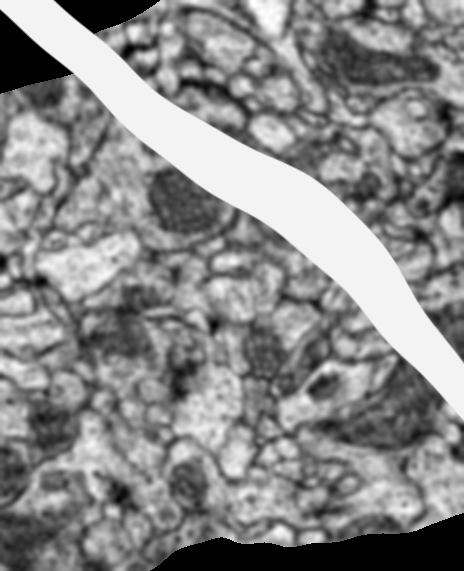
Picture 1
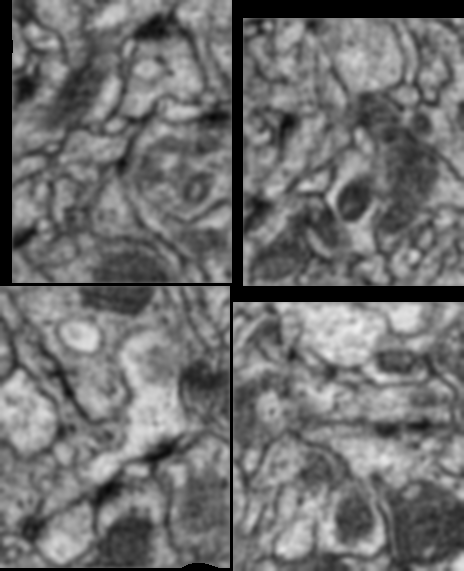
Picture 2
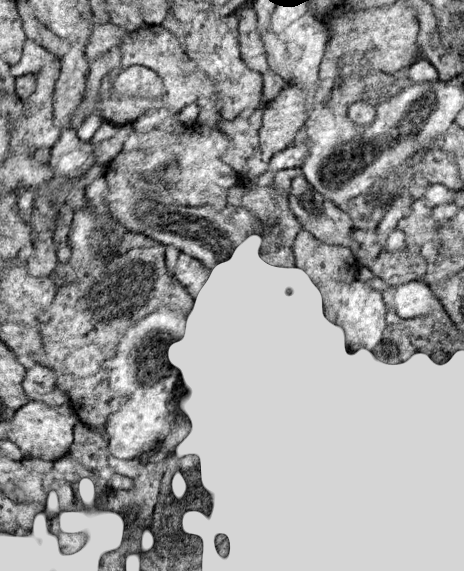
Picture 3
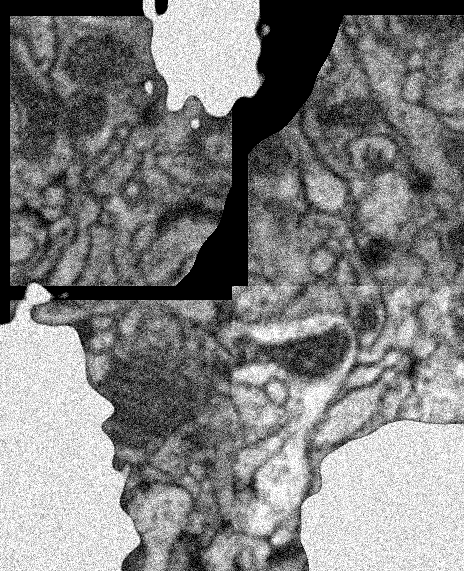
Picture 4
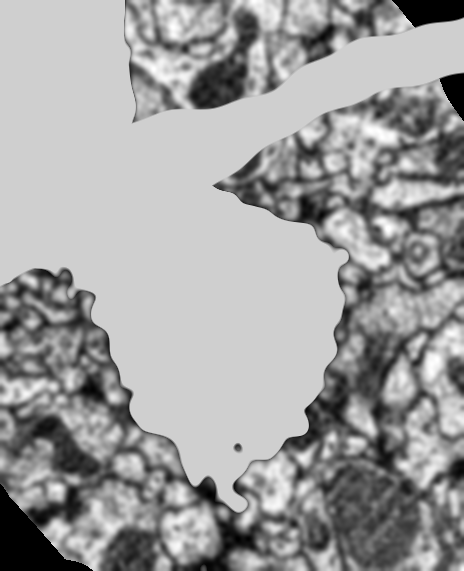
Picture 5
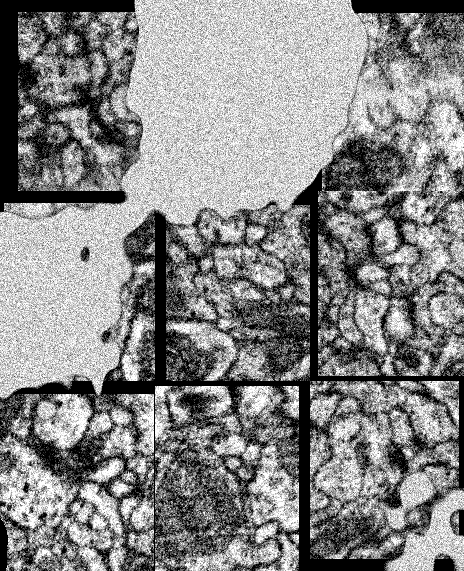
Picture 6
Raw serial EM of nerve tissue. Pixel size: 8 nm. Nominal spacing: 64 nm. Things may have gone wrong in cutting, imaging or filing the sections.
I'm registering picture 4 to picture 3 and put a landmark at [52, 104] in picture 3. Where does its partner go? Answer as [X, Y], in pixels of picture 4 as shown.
[88, 256]

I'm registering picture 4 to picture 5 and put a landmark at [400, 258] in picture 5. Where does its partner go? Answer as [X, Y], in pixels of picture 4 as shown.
[384, 164]

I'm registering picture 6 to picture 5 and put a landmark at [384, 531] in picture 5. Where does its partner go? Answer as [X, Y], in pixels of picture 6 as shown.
[191, 525]

